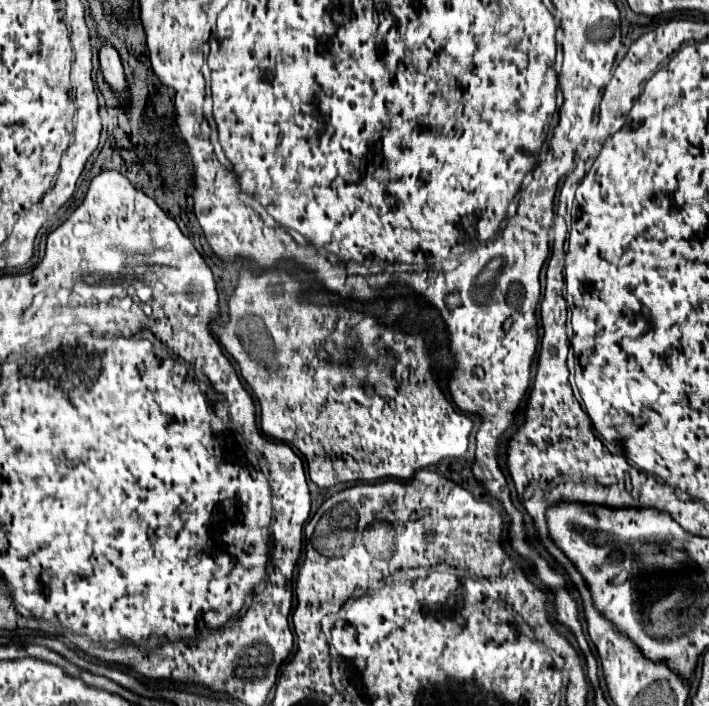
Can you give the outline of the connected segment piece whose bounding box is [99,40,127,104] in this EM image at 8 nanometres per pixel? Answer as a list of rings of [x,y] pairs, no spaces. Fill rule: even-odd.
[[[107,40],[99,42],[99,64],[101,64],[105,80],[119,92],[119,100],[121,100],[121,104],[125,104],[127,92],[125,92],[125,74],[123,74],[121,58]]]

